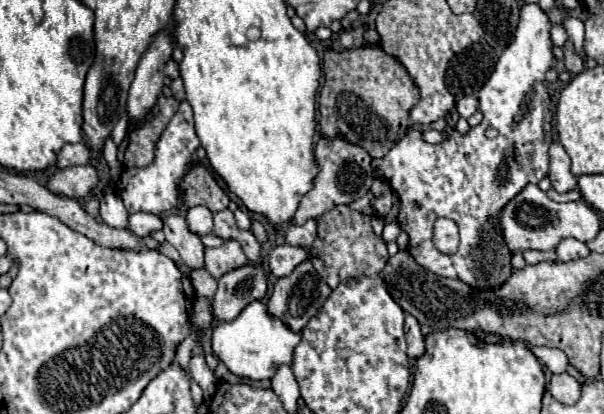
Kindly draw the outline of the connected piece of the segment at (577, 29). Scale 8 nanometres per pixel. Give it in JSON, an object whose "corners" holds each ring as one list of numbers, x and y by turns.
{"corners":[[564,16,562,18,562,26,566,28,568,40,574,42,574,48,578,54,582,54,582,42,584,42,584,22,572,16]]}

